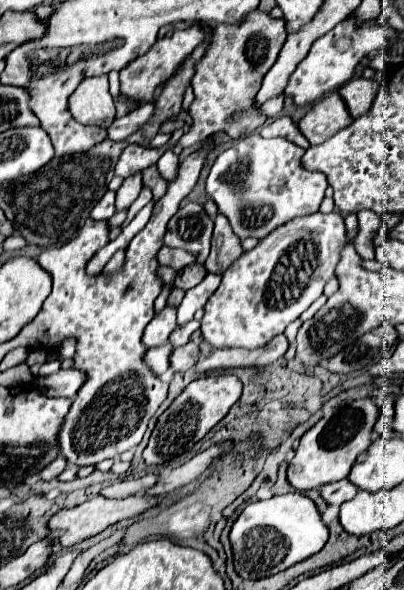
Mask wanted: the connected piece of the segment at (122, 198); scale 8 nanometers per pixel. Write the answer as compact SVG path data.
M141 172L137 174L131 174L129 178L125 178L125 182L121 184L121 188L117 190L117 210L123 210L123 208L129 208L135 198L139 196L139 190L143 186L143 180L141 180Z

